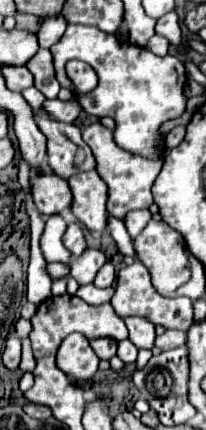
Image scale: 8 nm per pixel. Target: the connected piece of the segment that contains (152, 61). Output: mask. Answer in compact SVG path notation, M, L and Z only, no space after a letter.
M67 25L67 31L51 47L51 53L53 53L57 81L61 83L61 87L69 89L71 93L75 93L75 89L65 73L65 63L71 59L79 59L95 69L99 77L97 89L77 95L79 105L89 115L113 117L117 121L115 141L127 151L153 157L155 145L159 141L159 133L157 133L159 125L167 119L179 117L185 111L185 103L187 103L183 95L185 67L173 55L165 55L165 57L153 55L145 47L137 47L129 41L119 41L115 35L103 33L97 27L87 27L87 25Z

